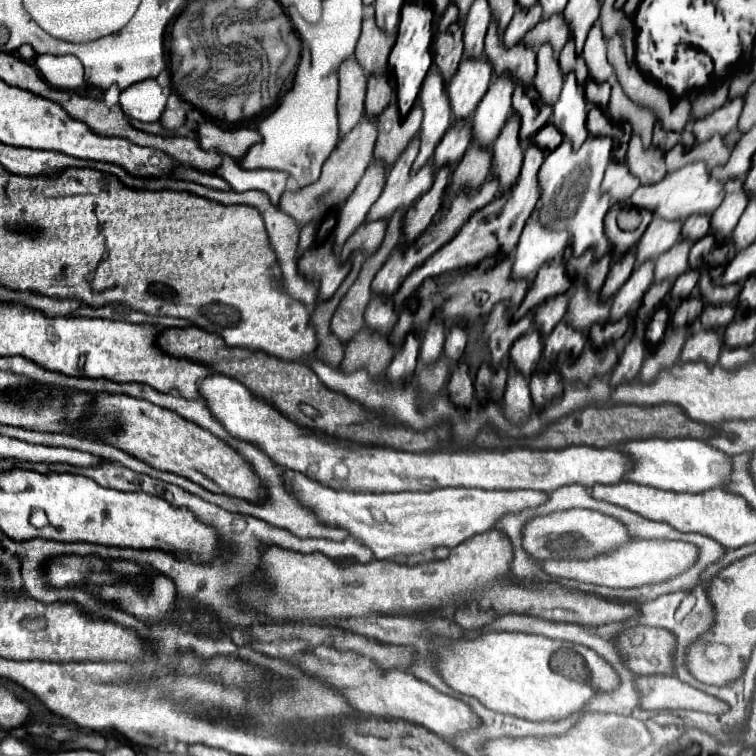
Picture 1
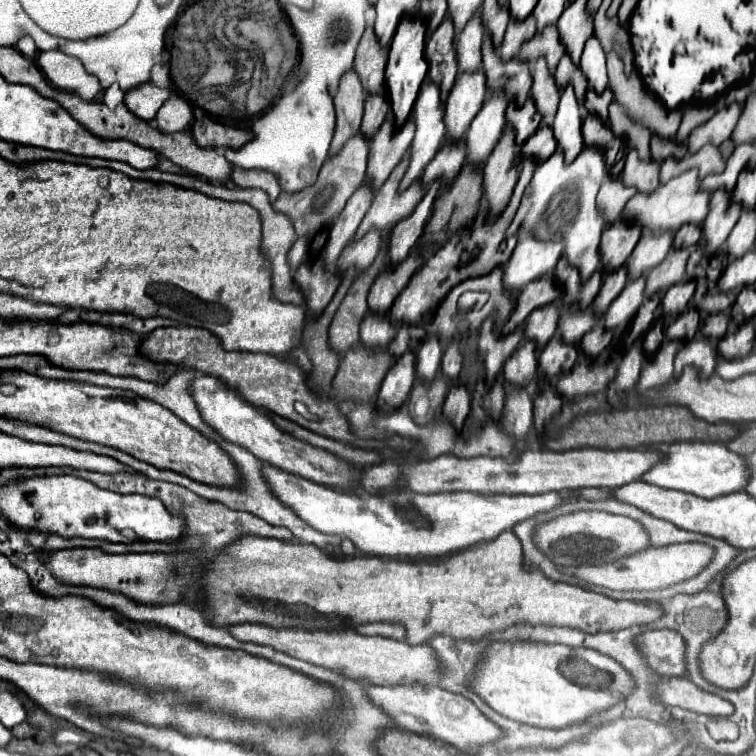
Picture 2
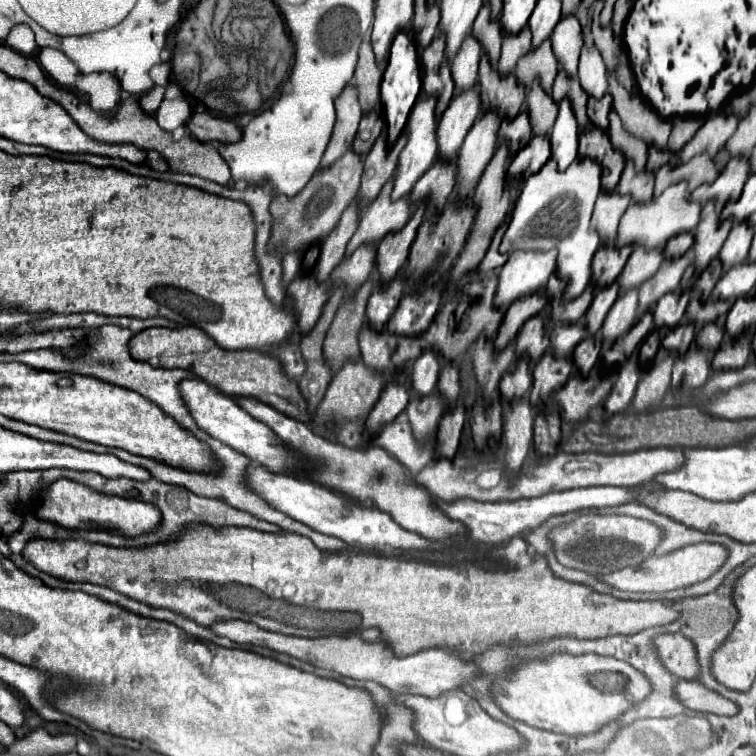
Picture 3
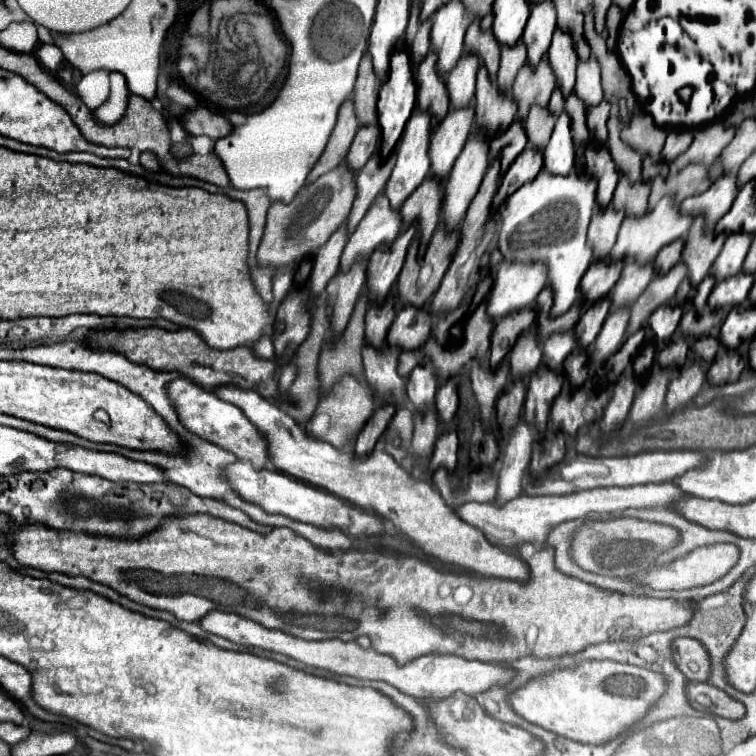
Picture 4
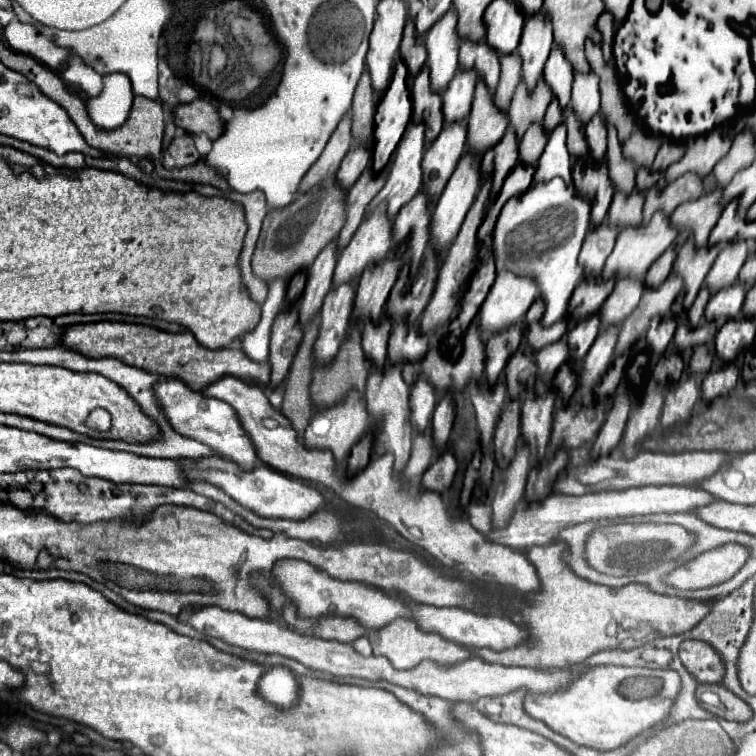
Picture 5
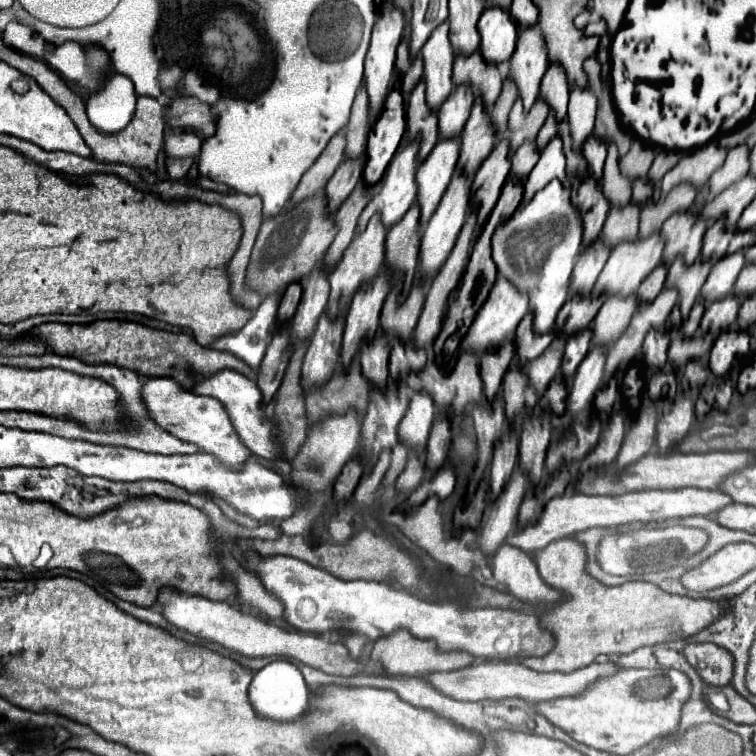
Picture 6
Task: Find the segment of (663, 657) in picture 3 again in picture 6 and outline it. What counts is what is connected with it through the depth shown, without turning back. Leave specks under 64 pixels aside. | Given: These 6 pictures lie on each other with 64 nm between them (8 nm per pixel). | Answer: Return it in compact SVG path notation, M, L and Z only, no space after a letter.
M710 642L686 644L684 658L700 674L704 684L712 684L712 686L730 684L734 660L724 648Z

